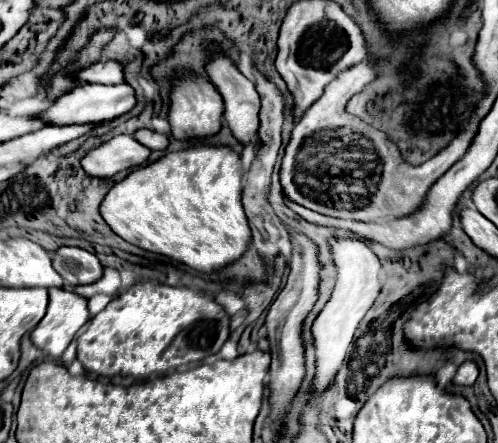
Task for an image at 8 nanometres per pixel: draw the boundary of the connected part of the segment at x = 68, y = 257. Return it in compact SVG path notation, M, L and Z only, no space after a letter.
M72 246L58 248L54 252L52 264L56 272L72 286L94 284L96 280L102 278L102 272L104 272L100 260L94 254Z

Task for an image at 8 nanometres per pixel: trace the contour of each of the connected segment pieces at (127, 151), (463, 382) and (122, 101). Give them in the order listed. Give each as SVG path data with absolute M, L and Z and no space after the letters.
M120 134L92 148L80 160L80 164L88 172L88 176L110 178L120 170L130 170L140 166L142 162L146 162L148 156L150 156L150 150L144 148L140 142L136 142L134 136Z
M464 362L464 364L456 370L452 382L454 382L456 386L472 386L472 384L476 382L476 378L478 378L478 366L476 366L474 362Z
M82 84L66 92L64 96L56 98L54 104L46 110L40 110L36 114L38 120L44 120L46 126L70 126L70 124L96 124L96 122L108 122L114 120L126 112L130 112L136 104L134 90L128 84L116 84L116 86L104 86L104 84Z

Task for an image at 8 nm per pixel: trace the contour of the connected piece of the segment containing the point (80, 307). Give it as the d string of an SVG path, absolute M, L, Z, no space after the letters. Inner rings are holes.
M48 288L50 304L46 316L30 332L34 346L54 358L62 356L76 332L90 320L86 298L64 288Z

